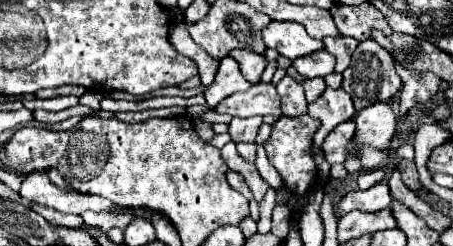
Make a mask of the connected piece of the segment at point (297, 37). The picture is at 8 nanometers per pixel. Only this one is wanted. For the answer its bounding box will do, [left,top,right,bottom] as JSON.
[262,21,324,61]

